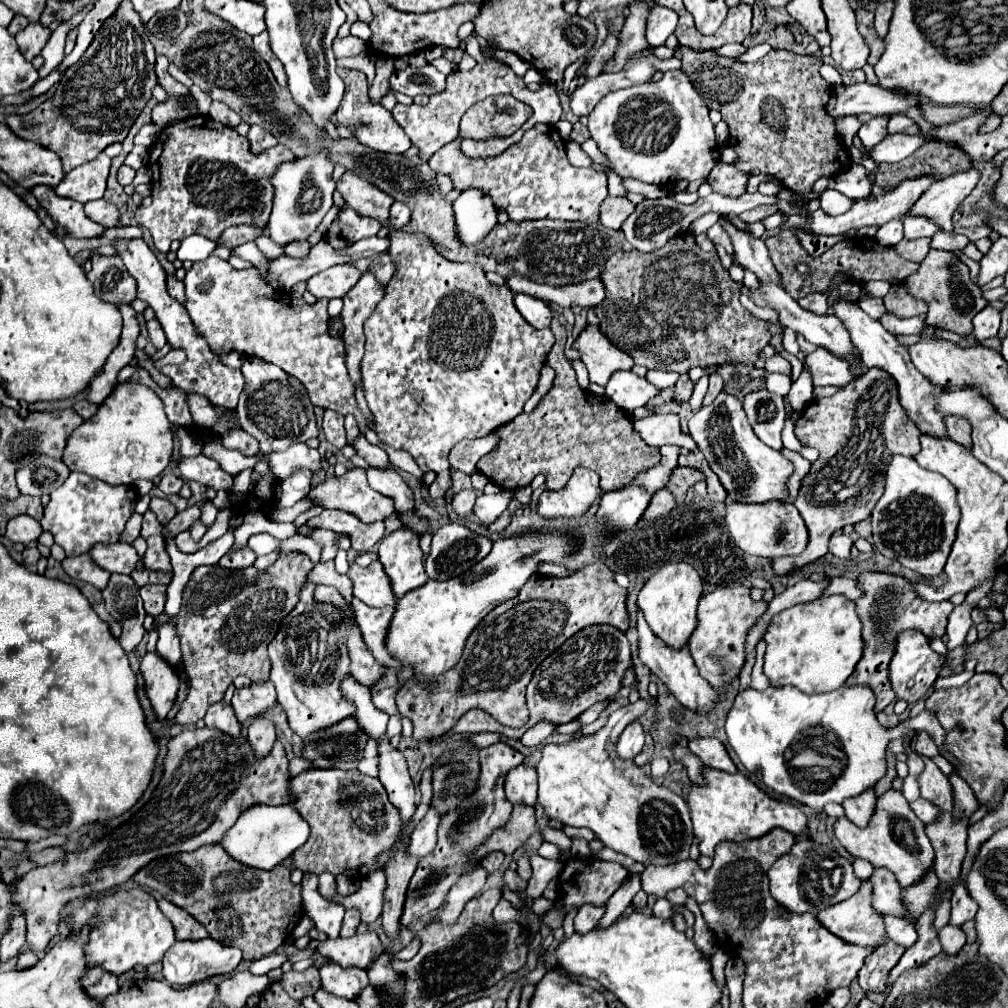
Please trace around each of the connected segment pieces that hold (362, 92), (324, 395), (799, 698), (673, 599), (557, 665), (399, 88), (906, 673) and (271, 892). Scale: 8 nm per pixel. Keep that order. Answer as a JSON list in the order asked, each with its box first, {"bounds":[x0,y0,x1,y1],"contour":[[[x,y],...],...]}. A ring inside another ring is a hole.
[{"bounds":[337,68,411,154],"contour":[[[339,68],[339,76],[343,76],[343,82],[345,82],[345,96],[343,96],[343,102],[339,106],[337,120],[341,124],[349,126],[355,132],[355,138],[375,152],[403,154],[405,150],[409,150],[411,140],[407,140],[407,134],[393,120],[391,112],[385,110],[381,104],[371,104],[369,94],[367,94],[367,76],[359,70],[347,70],[347,68]],[[357,122],[363,122],[365,126],[357,126]]]},{"bounds":[185,256,367,436],"contour":[[[209,256],[203,262],[195,262],[185,276],[185,308],[191,316],[191,322],[199,336],[203,336],[215,356],[223,356],[229,352],[239,352],[249,358],[259,358],[269,364],[277,364],[287,374],[295,376],[309,392],[311,404],[323,410],[335,410],[339,414],[353,414],[361,436],[367,432],[367,418],[359,410],[355,400],[355,384],[349,378],[349,370],[345,366],[345,342],[341,336],[329,336],[329,300],[317,300],[317,304],[309,306],[303,298],[293,298],[291,292],[281,292],[265,284],[255,268],[235,270],[227,260],[217,256]]]},{"bounds":[725,684,913,810],"contour":[[[843,684],[833,692],[811,696],[803,694],[795,686],[771,686],[763,692],[749,688],[737,694],[735,704],[727,714],[725,730],[731,748],[737,752],[747,772],[757,776],[767,788],[775,790],[777,794],[787,796],[813,810],[823,810],[827,802],[843,804],[843,800],[859,796],[865,790],[873,788],[887,772],[889,742],[913,732],[909,726],[899,726],[893,730],[883,728],[875,716],[875,694],[865,684]]]},{"bounds":[639,562,703,650],"contour":[[[673,562],[673,564],[665,564],[663,568],[659,568],[657,574],[653,574],[647,584],[643,586],[643,590],[639,592],[639,608],[649,624],[649,628],[653,630],[653,634],[657,638],[661,638],[669,648],[673,650],[681,650],[689,644],[689,638],[693,634],[693,630],[697,628],[697,602],[701,598],[701,592],[703,592],[703,586],[701,586],[701,576],[699,572],[687,564],[687,562]]]},{"bounds":[435,624,633,742],"contour":[[[607,624],[587,626],[577,634],[573,634],[565,644],[561,644],[559,650],[547,656],[547,660],[543,660],[543,664],[539,664],[539,668],[535,670],[535,676],[527,686],[527,706],[531,718],[523,728],[519,730],[503,728],[501,724],[495,724],[495,720],[491,720],[491,716],[487,716],[485,712],[469,710],[463,718],[459,718],[459,722],[451,730],[435,738],[435,742],[445,740],[453,734],[467,734],[467,732],[497,732],[507,738],[519,740],[529,728],[533,728],[541,720],[547,720],[555,726],[573,722],[581,712],[585,712],[595,702],[605,702],[613,698],[621,690],[621,678],[631,664],[633,664],[631,646],[621,630]]]},{"bounds":[391,64,445,96],"contour":[[[431,64],[421,66],[421,68],[413,68],[407,66],[401,72],[393,72],[391,76],[391,88],[395,92],[407,94],[407,96],[431,96],[437,92],[445,90],[445,76]]]},{"bounds":[891,630,943,704],"contour":[[[915,630],[901,632],[897,640],[897,650],[891,660],[891,684],[899,700],[905,700],[909,704],[923,700],[931,694],[931,688],[939,676],[939,670],[943,666],[943,658],[931,650],[927,638]]]},{"bounds":[133,844,303,962],"contour":[[[219,844],[165,856],[163,866],[161,860],[155,860],[137,872],[133,882],[157,890],[163,898],[187,910],[207,928],[213,940],[241,948],[247,962],[259,960],[285,944],[303,916],[301,884],[289,880],[285,866],[275,866],[271,872],[249,868],[233,860]]]}]

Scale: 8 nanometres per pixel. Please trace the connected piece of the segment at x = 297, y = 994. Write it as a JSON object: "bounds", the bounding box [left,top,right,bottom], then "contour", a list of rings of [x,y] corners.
{"bounds":[279,966,321,1000],"contour":[[[311,966],[303,972],[295,972],[295,970],[285,972],[279,982],[287,990],[287,994],[295,1000],[303,1000],[305,996],[313,996],[315,990],[321,988],[321,976],[319,976],[317,966]]]}

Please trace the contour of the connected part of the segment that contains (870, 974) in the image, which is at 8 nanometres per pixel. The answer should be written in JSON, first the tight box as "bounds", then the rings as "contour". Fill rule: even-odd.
{"bounds":[857,942,905,994],"contour":[[[887,942],[883,946],[875,948],[865,958],[865,966],[859,970],[859,976],[857,976],[859,986],[863,988],[863,992],[885,994],[889,972],[899,962],[903,952],[905,952],[905,948],[895,944],[895,942]]]}

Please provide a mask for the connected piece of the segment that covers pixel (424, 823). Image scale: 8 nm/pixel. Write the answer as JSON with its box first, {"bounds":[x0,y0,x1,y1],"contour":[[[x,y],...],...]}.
{"bounds":[409,808,441,858],"contour":[[[429,808],[425,818],[415,826],[415,830],[411,834],[411,844],[409,844],[409,852],[413,856],[423,858],[425,854],[429,854],[435,848],[439,820],[441,820],[441,812],[435,808]]]}

